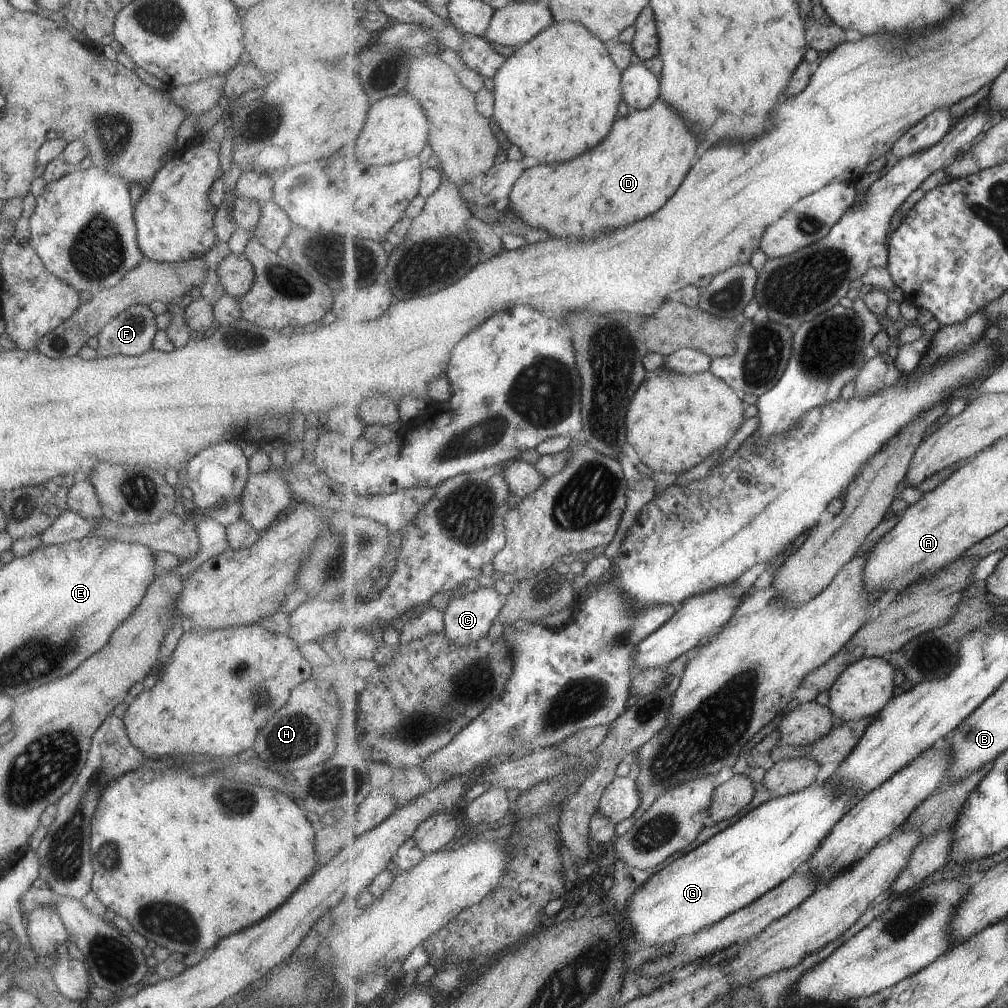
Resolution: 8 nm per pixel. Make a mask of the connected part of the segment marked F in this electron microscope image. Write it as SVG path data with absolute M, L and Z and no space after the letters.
M147 305L130 306L101 327L96 356L139 356L151 349L157 332L155 316Z

